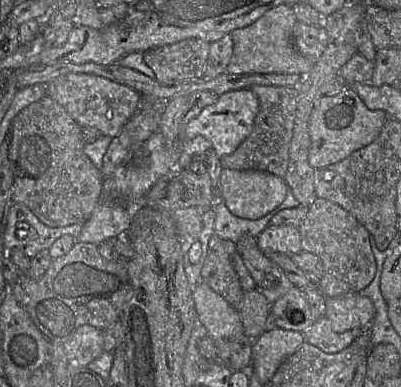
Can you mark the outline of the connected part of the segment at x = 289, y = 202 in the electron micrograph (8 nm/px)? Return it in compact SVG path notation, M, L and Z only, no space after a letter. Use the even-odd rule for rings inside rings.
M289 191L283 203L274 211L259 219L248 220L236 217L225 206L223 201L217 201L213 205L213 210L216 214L215 234L222 240L231 241L235 245L243 236L252 236L257 239L277 213L285 209L297 208L298 206L298 201Z

